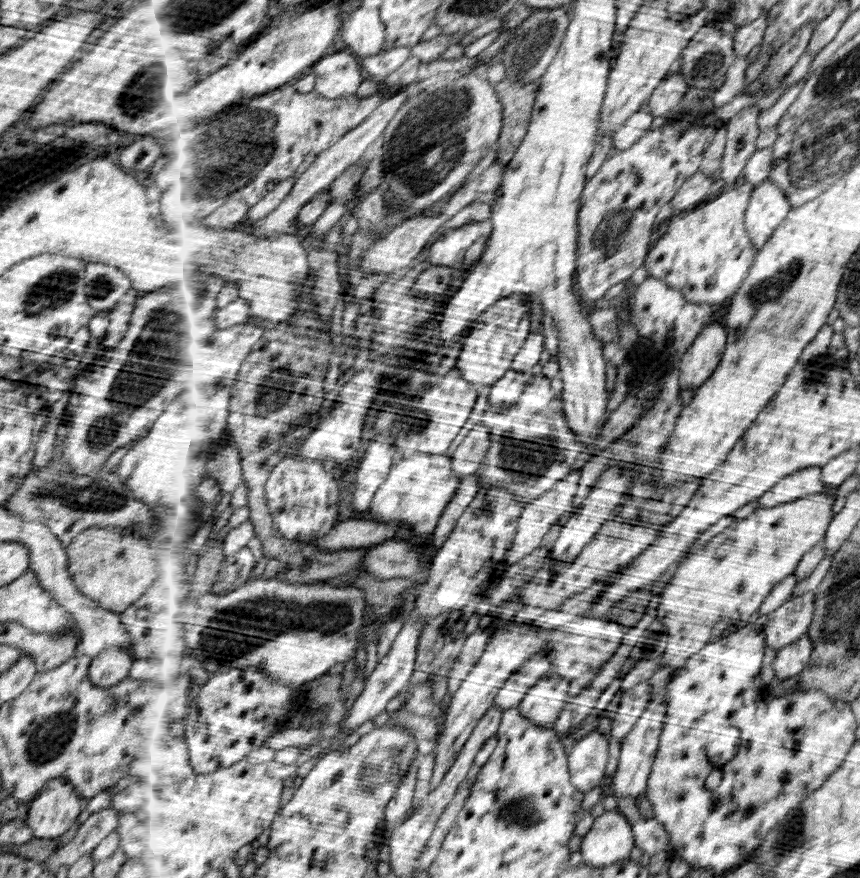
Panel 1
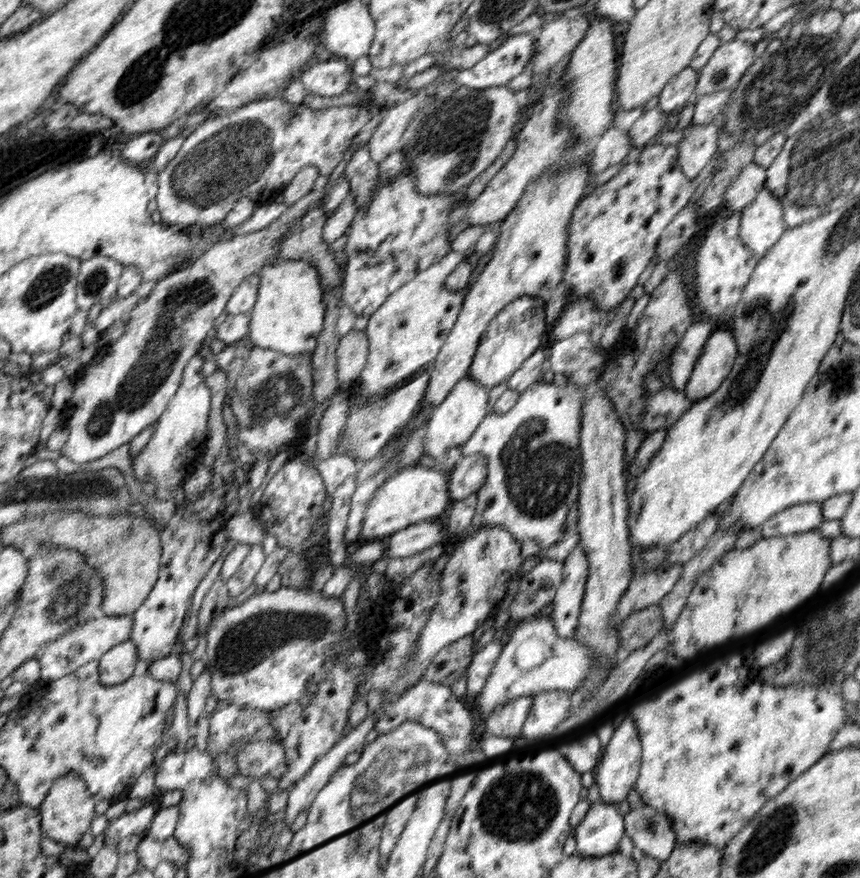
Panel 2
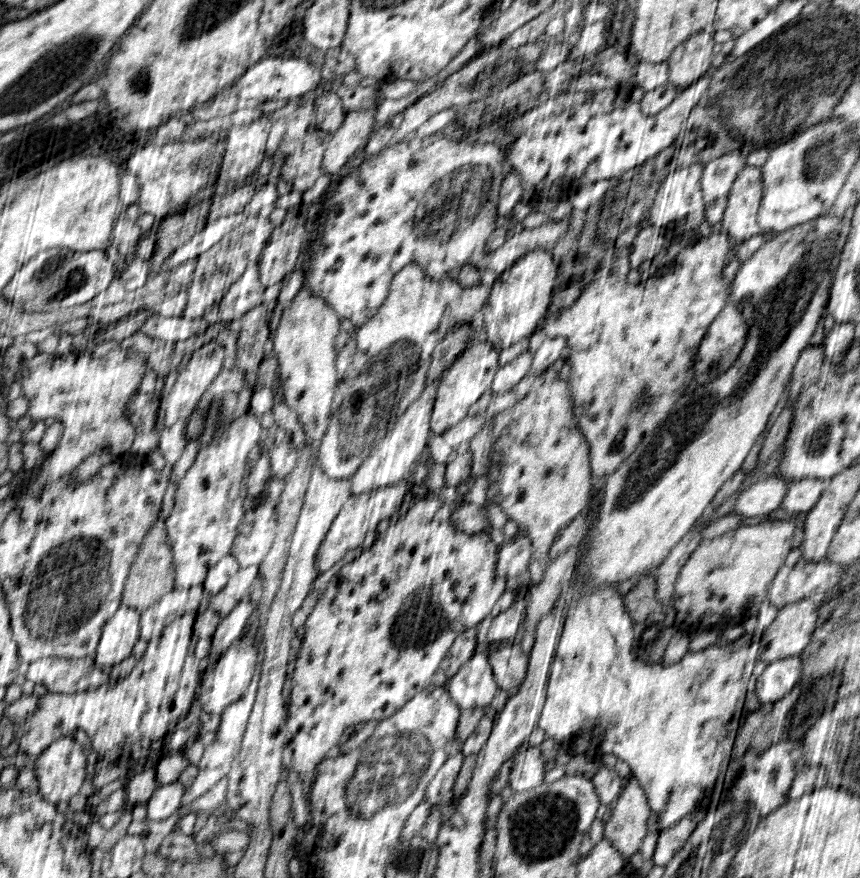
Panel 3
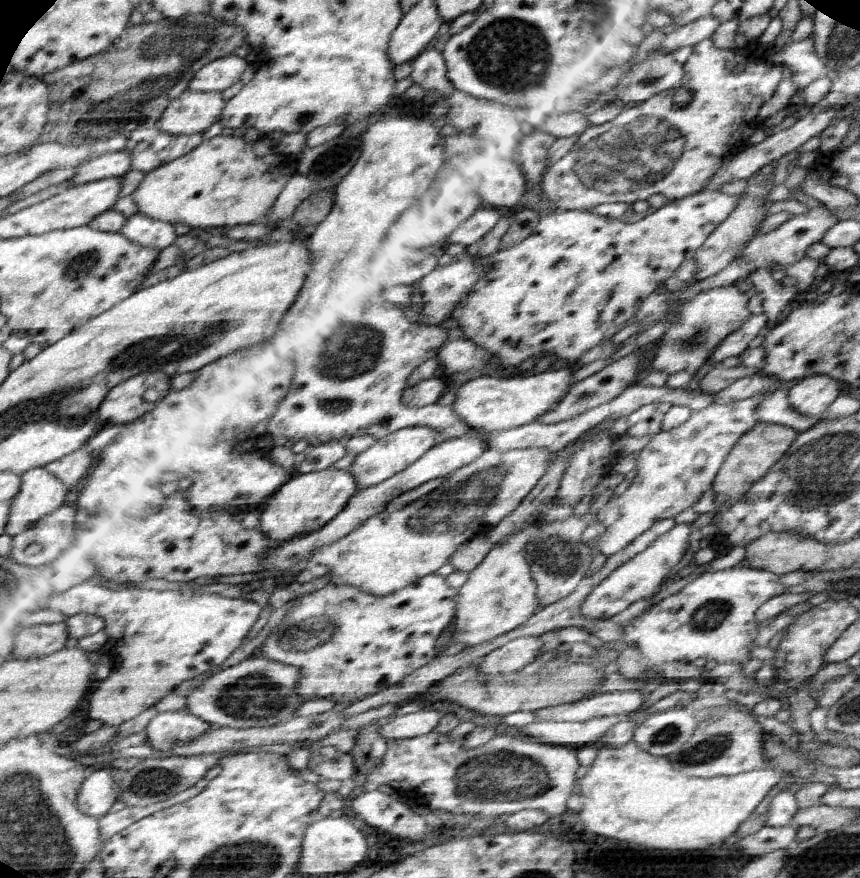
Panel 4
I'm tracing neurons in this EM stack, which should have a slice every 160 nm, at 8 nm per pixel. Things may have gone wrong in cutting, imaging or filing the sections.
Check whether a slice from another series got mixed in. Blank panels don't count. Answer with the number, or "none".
none

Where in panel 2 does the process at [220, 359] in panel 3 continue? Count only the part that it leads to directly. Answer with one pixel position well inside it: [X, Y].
[175, 440]

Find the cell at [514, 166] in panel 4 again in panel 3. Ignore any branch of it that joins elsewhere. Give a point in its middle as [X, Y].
[476, 687]

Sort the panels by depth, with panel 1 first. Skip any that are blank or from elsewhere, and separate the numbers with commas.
1, 2, 4, 3

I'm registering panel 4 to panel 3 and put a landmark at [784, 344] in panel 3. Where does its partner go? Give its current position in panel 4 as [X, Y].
[66, 366]

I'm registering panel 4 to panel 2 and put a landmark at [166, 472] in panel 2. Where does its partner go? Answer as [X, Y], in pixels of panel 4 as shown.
[685, 532]

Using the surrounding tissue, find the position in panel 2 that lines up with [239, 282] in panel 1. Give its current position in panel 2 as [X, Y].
[241, 293]

